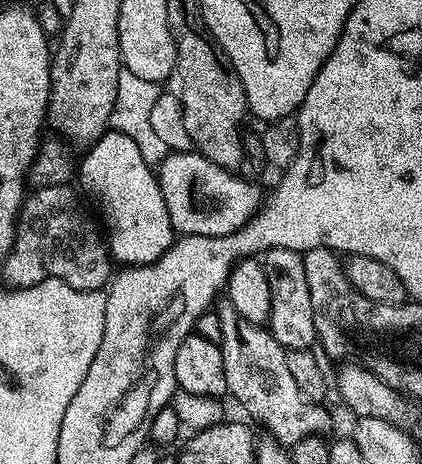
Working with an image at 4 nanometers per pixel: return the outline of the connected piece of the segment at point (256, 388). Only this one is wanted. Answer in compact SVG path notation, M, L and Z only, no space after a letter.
M228 301L217 304L222 330L222 356L227 392L251 415L267 427L269 434L283 445L302 439L322 437L330 427L330 415L321 403L313 403L296 385L288 369L286 348L279 345L263 324L253 323L240 315Z

